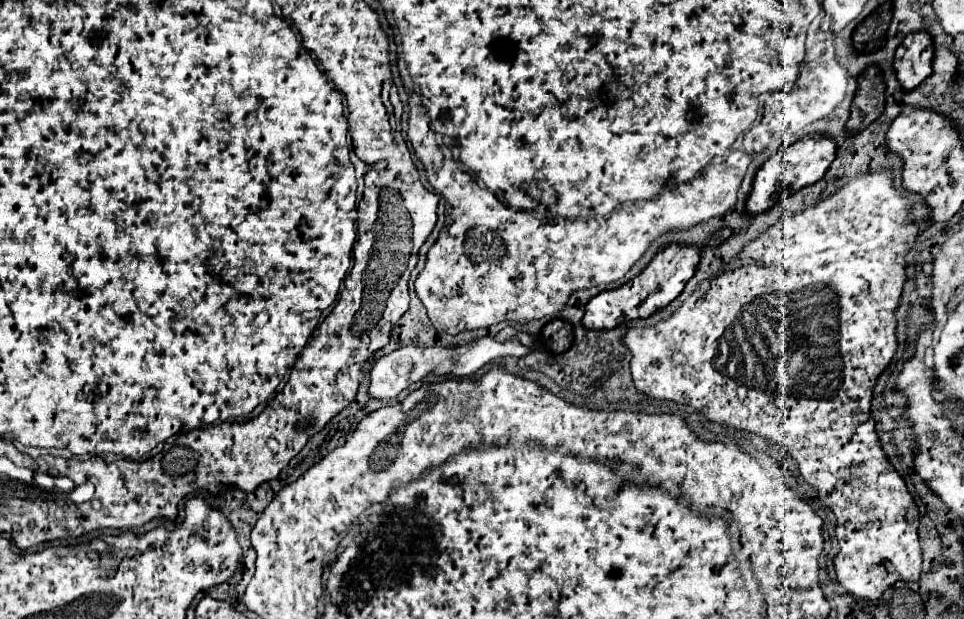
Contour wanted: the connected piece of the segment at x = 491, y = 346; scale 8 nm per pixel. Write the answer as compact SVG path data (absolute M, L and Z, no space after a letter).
M485 335L479 339L473 339L461 347L417 347L417 345L407 345L401 347L385 357L381 357L373 367L371 367L371 385L369 385L369 395L377 399L397 399L397 395L407 389L409 385L421 381L427 375L455 375L455 377L471 377L475 375L483 365L495 361L495 359L505 359L505 357L521 357L527 355L531 349L523 347L517 339L497 343L493 337Z

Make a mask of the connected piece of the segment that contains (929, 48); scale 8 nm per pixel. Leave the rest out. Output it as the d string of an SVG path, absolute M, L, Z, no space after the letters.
M913 33L903 39L895 51L893 71L905 91L913 91L931 75L933 43L925 33Z

